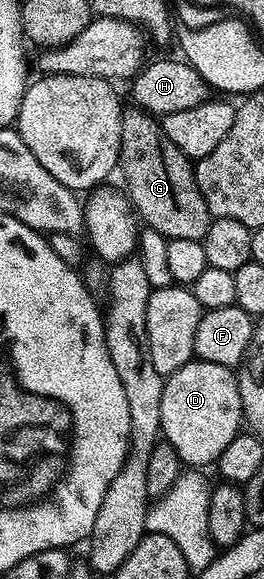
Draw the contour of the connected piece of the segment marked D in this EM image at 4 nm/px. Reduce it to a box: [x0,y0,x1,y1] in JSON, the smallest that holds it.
[160,359,243,467]

